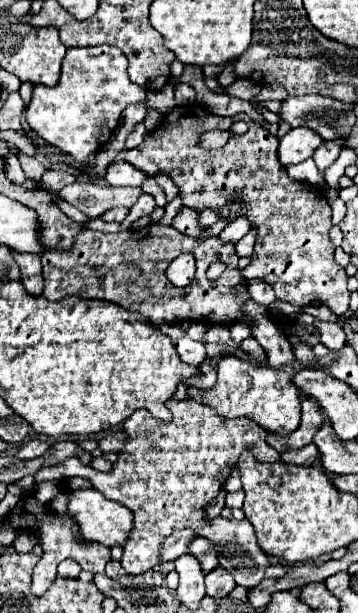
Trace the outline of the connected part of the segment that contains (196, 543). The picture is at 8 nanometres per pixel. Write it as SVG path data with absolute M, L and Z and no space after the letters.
M194 538L190 542L190 554L194 554L200 564L204 566L204 572L210 572L212 568L218 566L218 550L208 538Z

